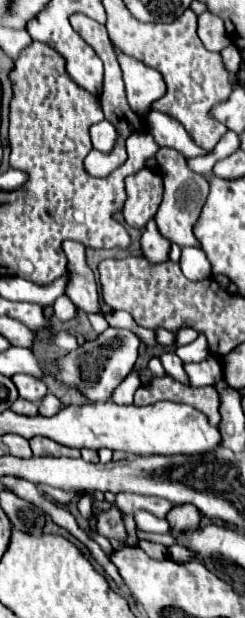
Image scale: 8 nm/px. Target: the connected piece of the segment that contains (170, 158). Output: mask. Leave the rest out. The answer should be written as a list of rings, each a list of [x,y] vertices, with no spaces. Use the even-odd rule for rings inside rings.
[[[159,148],[157,162],[161,166],[161,176],[165,182],[163,202],[159,212],[155,214],[155,222],[165,238],[179,246],[199,246],[199,240],[193,234],[193,226],[201,214],[201,208],[209,194],[209,176],[195,174],[191,168],[187,168],[187,158],[173,150],[173,148]]]

